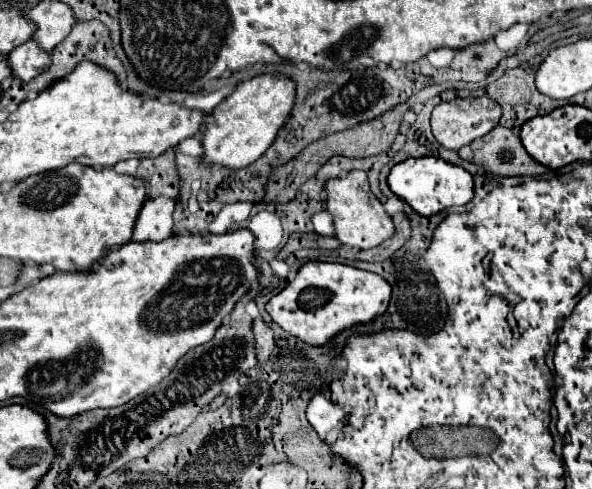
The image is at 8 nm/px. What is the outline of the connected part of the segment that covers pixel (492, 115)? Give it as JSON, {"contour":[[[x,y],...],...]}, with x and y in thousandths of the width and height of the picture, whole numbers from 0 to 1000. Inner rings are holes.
{"contour":[[[772,198],[769,207],[755,207],[755,211],[742,211],[731,223],[728,235],[728,264],[735,284],[752,301],[752,305],[779,305],[782,297],[792,297],[799,284],[816,280],[819,272],[826,272],[846,239],[846,215],[826,198]]]}

